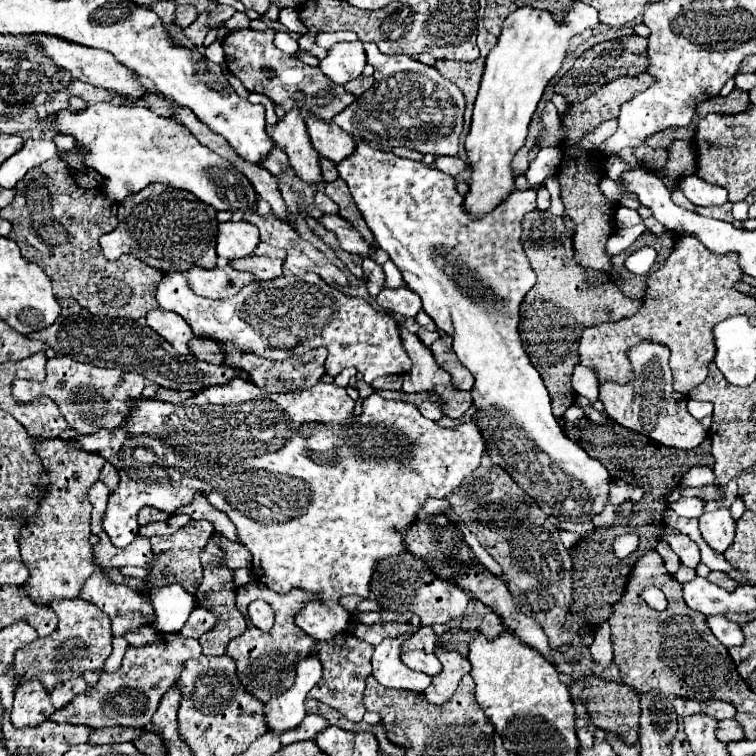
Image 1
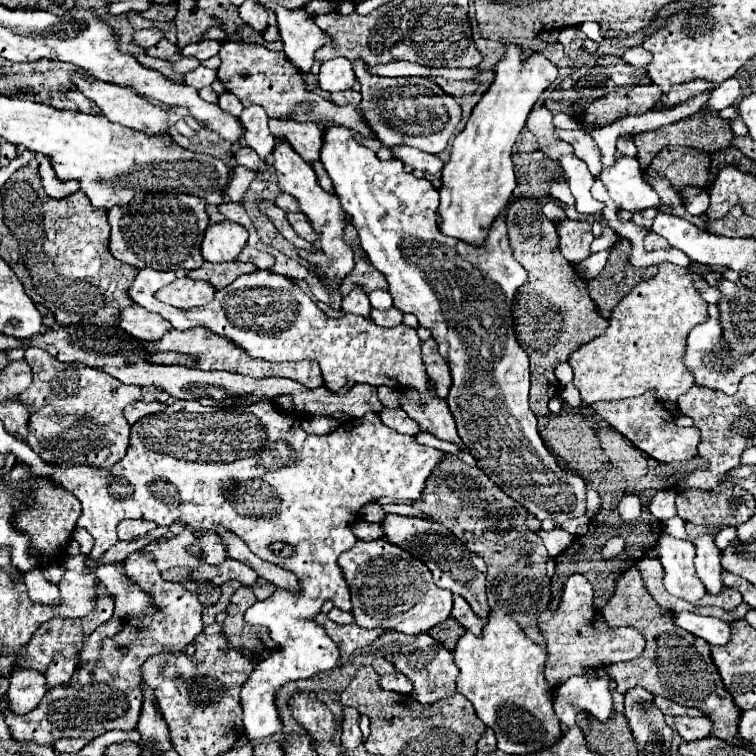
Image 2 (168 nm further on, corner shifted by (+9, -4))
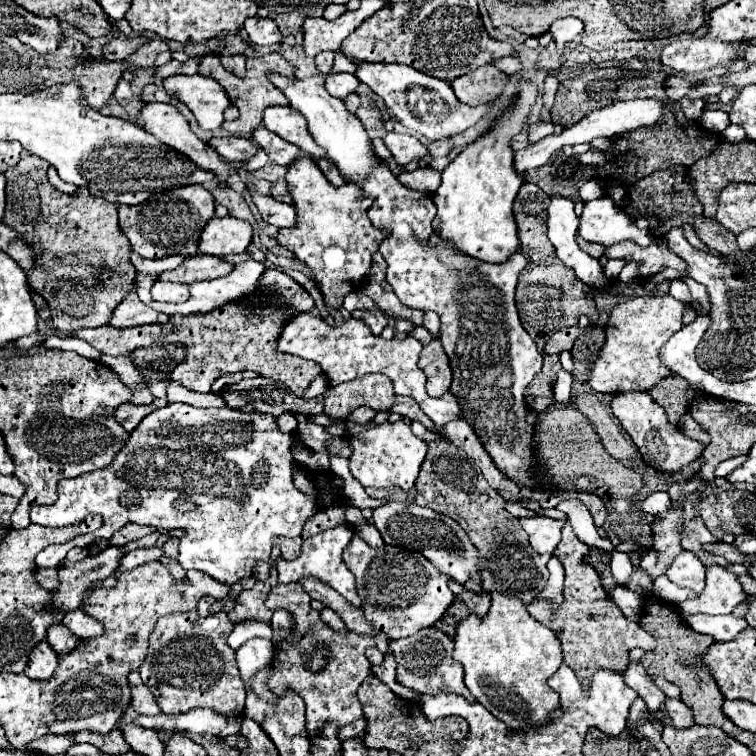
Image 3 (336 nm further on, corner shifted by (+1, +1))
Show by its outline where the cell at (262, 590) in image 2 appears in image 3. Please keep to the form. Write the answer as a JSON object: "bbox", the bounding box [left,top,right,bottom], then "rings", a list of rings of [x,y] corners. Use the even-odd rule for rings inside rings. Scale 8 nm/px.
{"bbox":[265,583,375,737],"rings":[[[279,583],[277,587],[271,589],[271,593],[265,599],[267,609],[289,611],[295,621],[293,639],[279,641],[273,645],[275,659],[271,661],[271,675],[267,679],[267,689],[273,691],[277,697],[283,695],[285,689],[293,689],[295,693],[299,693],[307,705],[307,731],[311,737],[315,737],[325,721],[335,721],[337,727],[343,727],[363,717],[361,705],[357,701],[357,689],[367,679],[371,665],[363,657],[363,649],[375,643],[371,641],[371,637],[355,637],[355,633],[351,631],[337,633],[329,625],[321,625],[319,613],[309,607],[309,601],[311,597],[303,591],[299,583],[287,583],[287,585]],[[319,643],[329,649],[329,657],[323,671],[311,671],[309,657]]]}

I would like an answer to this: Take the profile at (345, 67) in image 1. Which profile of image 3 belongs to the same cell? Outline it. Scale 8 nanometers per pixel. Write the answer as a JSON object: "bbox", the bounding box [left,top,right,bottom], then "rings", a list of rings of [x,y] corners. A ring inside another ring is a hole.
{"bbox":[325,73,359,99],"rings":[[[351,73],[329,75],[325,81],[325,89],[329,91],[329,95],[333,95],[337,99],[345,99],[349,93],[355,93],[357,87],[359,87],[359,79]]]}

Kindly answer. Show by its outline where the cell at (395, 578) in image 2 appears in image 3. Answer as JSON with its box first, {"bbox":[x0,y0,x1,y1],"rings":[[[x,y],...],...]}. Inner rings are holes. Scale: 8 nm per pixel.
{"bbox":[343,535,455,639],"rings":[[[353,535],[343,551],[343,561],[355,575],[365,619],[389,639],[407,637],[423,627],[433,627],[455,599],[447,585],[449,577],[437,571],[423,555],[403,547],[385,545],[371,549],[363,539]]]}

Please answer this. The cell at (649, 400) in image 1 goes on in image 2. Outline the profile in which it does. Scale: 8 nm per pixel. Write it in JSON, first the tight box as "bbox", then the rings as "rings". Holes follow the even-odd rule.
{"bbox":[591,392,699,462],"rings":[[[645,392],[637,398],[627,400],[611,400],[611,402],[595,402],[591,406],[605,422],[609,422],[619,434],[623,434],[627,440],[631,440],[639,450],[649,454],[651,458],[659,462],[681,462],[697,456],[697,444],[699,444],[699,430],[695,426],[691,428],[679,428],[675,424],[675,418],[671,410],[665,408],[663,402],[655,398],[655,392]]]}

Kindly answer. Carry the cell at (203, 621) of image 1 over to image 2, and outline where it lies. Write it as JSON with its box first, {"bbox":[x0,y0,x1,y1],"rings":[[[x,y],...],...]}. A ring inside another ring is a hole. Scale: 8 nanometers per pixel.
{"bbox":[202,590,229,626],"rings":[[[223,590],[223,596],[221,596],[221,600],[217,604],[203,608],[202,617],[204,619],[204,626],[209,626],[216,622],[216,615],[219,612],[223,612],[227,608],[227,604],[229,604],[227,598],[229,598],[229,590]]]}

